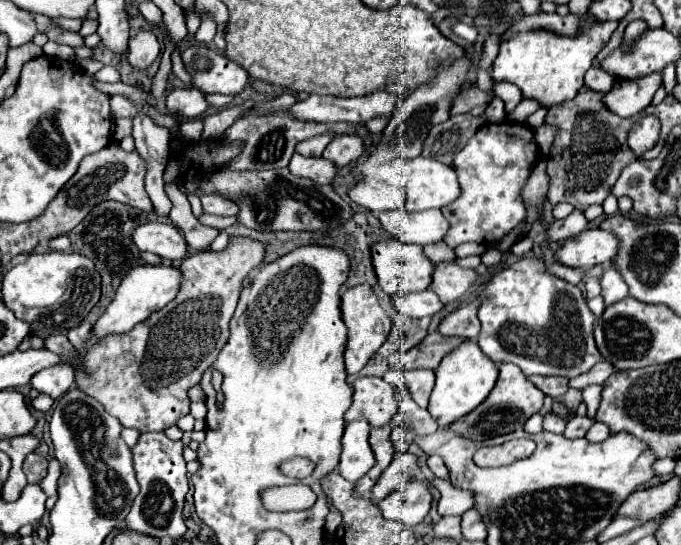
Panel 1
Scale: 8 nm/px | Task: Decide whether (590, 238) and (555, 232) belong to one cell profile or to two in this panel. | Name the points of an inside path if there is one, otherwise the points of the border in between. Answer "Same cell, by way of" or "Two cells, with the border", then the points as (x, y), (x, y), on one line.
Two cells, with the border (561, 243), (563, 241), (568, 240), (568, 238), (579, 236), (587, 227), (591, 225)

